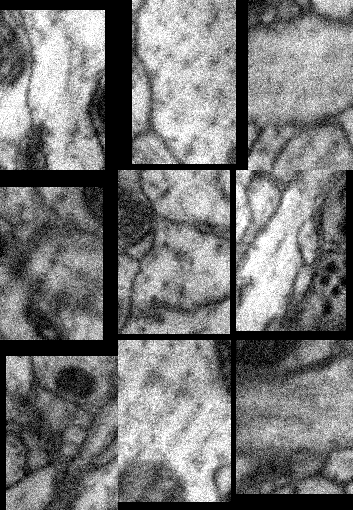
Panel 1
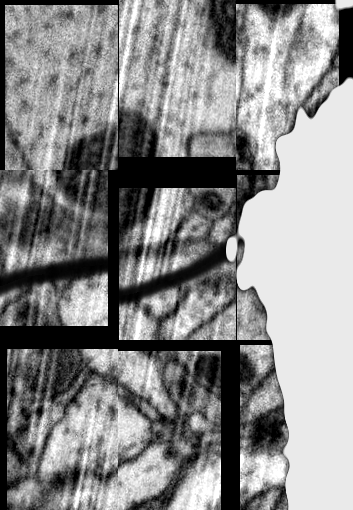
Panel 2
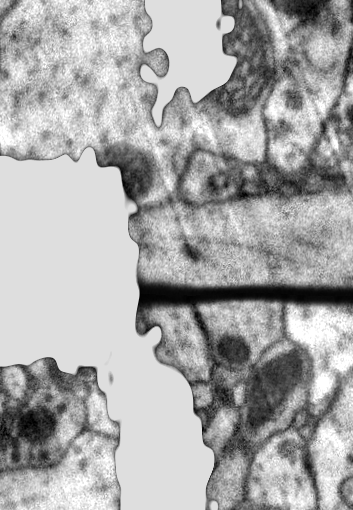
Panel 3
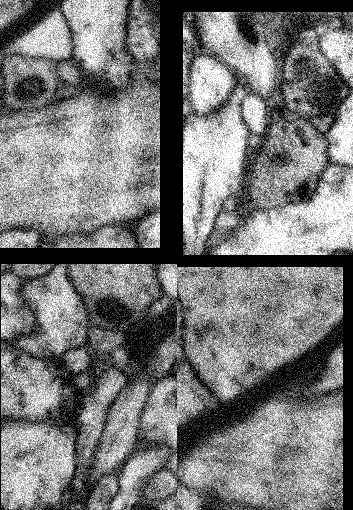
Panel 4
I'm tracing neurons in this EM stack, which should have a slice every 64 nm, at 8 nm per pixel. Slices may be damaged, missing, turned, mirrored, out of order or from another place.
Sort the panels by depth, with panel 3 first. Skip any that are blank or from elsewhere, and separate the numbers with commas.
3, 4, 1, 2

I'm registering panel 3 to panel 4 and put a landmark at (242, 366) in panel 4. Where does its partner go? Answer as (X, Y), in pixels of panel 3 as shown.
(43, 133)

